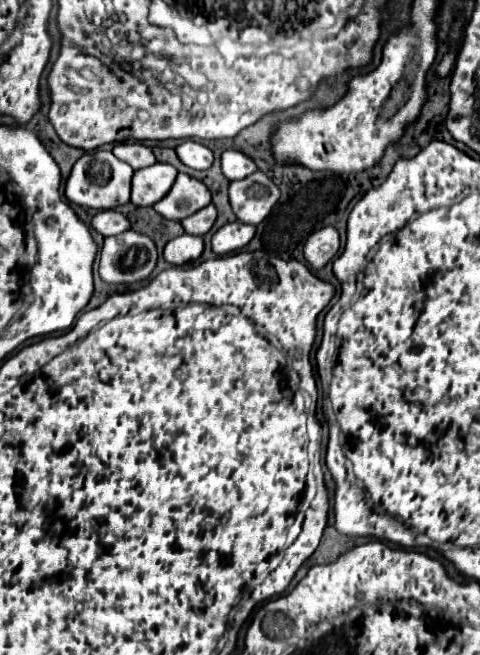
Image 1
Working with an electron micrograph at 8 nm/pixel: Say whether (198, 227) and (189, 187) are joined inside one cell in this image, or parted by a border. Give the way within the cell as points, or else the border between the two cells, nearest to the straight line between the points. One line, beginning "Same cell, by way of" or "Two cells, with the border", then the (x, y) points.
Two cells, with the border (181, 221), (212, 203)

